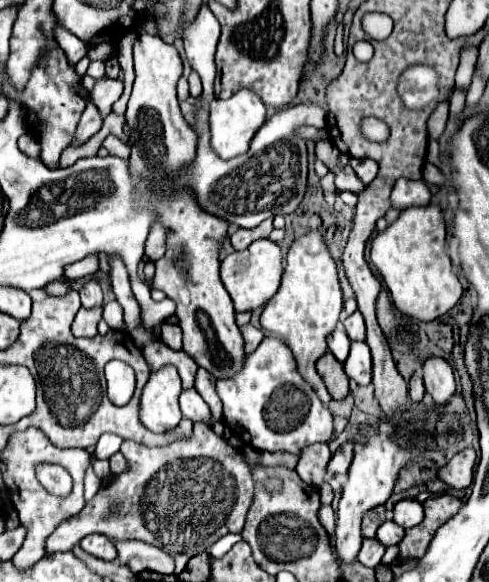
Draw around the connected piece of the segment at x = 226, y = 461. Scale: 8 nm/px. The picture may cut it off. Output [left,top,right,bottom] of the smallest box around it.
[45,424,255,556]

